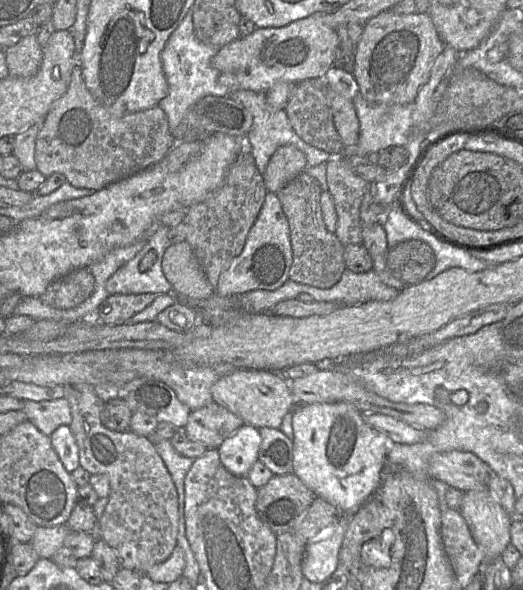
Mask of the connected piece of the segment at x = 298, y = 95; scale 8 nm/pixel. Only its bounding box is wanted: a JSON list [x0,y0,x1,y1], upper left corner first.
[285,77,345,156]

